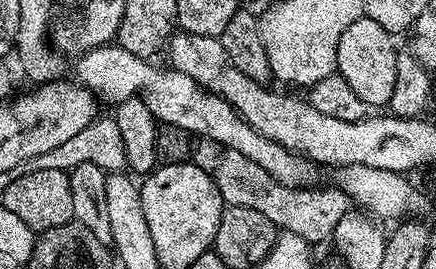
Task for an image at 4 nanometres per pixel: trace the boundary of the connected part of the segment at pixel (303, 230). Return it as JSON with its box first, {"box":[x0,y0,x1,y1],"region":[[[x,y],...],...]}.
{"box":[213,149,352,244],"region":[[[224,149],[219,155],[219,163],[213,172],[219,195],[227,206],[253,208],[253,212],[261,212],[265,220],[269,220],[280,231],[296,234],[309,244],[323,242],[332,237],[341,220],[352,209],[351,197],[344,190],[315,190],[301,186],[286,186],[278,182],[261,164],[253,164],[249,156],[241,156],[241,152]]]}

